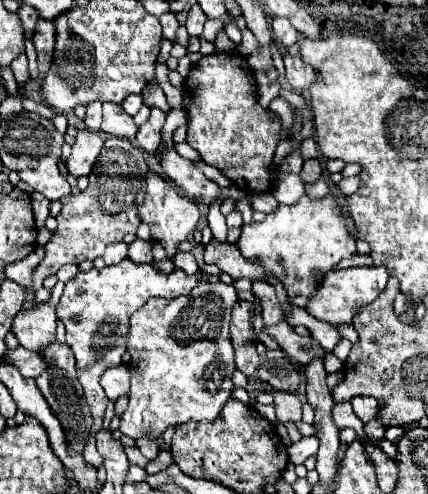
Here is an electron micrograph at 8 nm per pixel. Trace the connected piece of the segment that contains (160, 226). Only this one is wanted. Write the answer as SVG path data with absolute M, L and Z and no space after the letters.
M153 171L147 173L147 197L145 197L143 205L139 207L139 219L149 225L151 239L161 243L165 247L165 251L169 253L169 257L173 257L177 253L179 243L183 243L189 237L189 233L193 233L195 225L199 223L199 217L201 217L199 209L189 197L181 195L159 173L153 173Z

